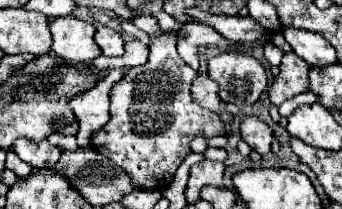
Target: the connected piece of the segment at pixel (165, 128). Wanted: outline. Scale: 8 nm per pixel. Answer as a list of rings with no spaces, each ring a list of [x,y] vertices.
[[[137,16],[137,18],[133,18],[133,24],[135,24],[139,30],[143,30],[145,34],[149,34],[149,40],[151,40],[151,42],[149,42],[149,50],[151,50],[151,54],[149,54],[149,62],[147,62],[147,72],[149,72],[153,78],[145,78],[145,66],[137,66],[137,68],[129,68],[129,70],[127,70],[127,74],[125,74],[125,76],[123,76],[123,78],[111,88],[111,120],[109,120],[99,132],[93,134],[91,144],[93,144],[95,150],[99,150],[101,154],[105,154],[105,156],[107,156],[111,162],[115,162],[119,168],[123,168],[123,170],[131,176],[133,186],[135,186],[137,190],[163,190],[163,188],[167,188],[167,186],[173,182],[173,176],[175,176],[177,166],[187,158],[187,154],[191,154],[189,142],[191,142],[193,138],[197,138],[197,136],[203,136],[203,138],[223,136],[223,122],[219,120],[217,114],[211,114],[209,110],[201,108],[199,104],[195,104],[195,102],[191,100],[191,92],[189,92],[189,88],[191,88],[192,82],[197,75],[197,71],[185,64],[177,54],[176,46],[177,40],[179,40],[179,32],[165,32],[165,30],[161,30],[159,24],[157,24],[157,20],[155,20],[155,16]]]

